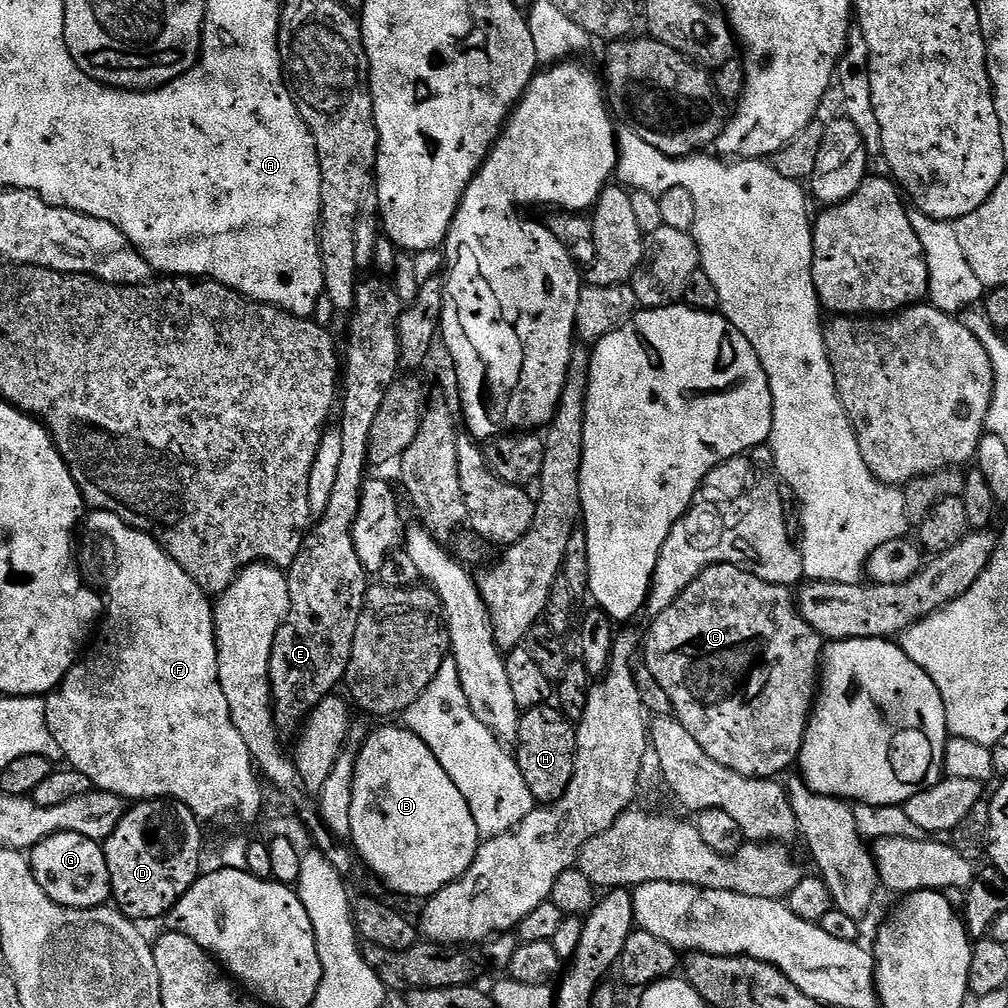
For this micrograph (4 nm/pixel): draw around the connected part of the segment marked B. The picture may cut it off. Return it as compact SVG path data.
M403 726L376 728L356 752L356 769L352 779L350 802L350 843L356 847L364 864L389 888L400 896L427 898L453 884L474 862L482 837L470 814L462 790L450 782L450 774L442 770L442 762L434 758L430 746Z

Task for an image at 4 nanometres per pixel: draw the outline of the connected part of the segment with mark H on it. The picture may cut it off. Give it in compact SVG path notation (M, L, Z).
M555 706L527 709L520 717L520 729L515 738L514 755L516 765L522 770L522 778L526 778L526 786L530 786L533 801L540 806L551 806L562 798L562 794L566 794L572 781L576 765L576 729Z

